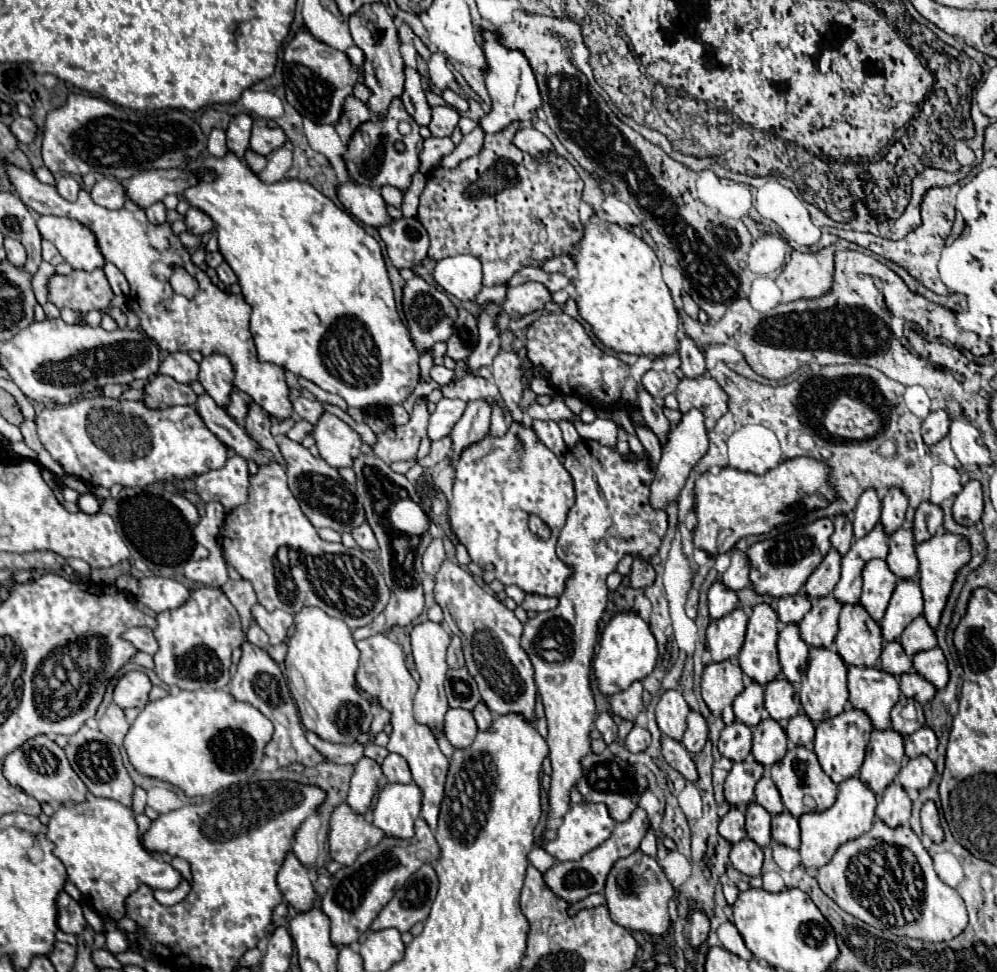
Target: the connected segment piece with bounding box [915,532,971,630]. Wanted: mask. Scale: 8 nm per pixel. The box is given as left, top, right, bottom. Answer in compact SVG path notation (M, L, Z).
M945 532L945 534L933 536L931 540L927 540L927 544L919 544L915 548L915 554L919 560L919 586L921 586L921 594L923 594L923 616L925 616L927 624L935 630L939 624L941 612L945 608L947 596L951 592L951 584L955 580L955 574L971 558L969 542L957 534Z

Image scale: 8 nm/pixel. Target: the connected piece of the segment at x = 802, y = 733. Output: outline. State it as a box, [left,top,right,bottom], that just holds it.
[787,714,815,746]

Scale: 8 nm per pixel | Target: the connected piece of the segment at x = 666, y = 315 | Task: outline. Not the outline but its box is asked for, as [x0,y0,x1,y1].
[571,216,679,356]

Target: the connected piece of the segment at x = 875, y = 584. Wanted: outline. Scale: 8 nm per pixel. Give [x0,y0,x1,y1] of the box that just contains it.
[859,560,895,622]

